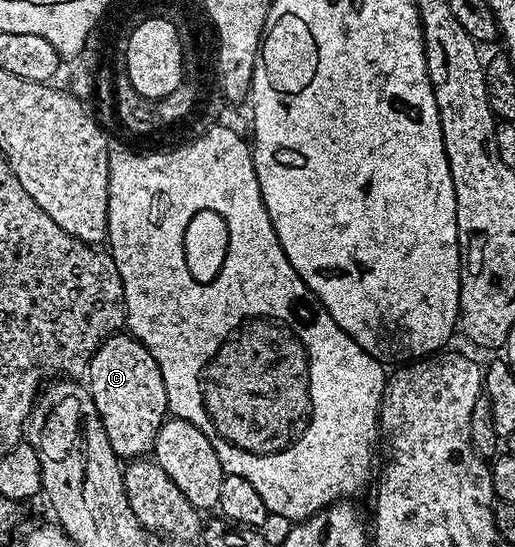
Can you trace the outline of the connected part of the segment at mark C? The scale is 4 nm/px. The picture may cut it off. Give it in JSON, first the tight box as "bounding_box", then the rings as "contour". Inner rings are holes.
{"bounding_box":[85,331,169,459],"contour":[[[120,331],[100,343],[85,373],[91,376],[89,392],[113,451],[121,459],[139,459],[150,454],[157,431],[169,417],[165,379],[161,379],[157,359],[130,332]]]}

